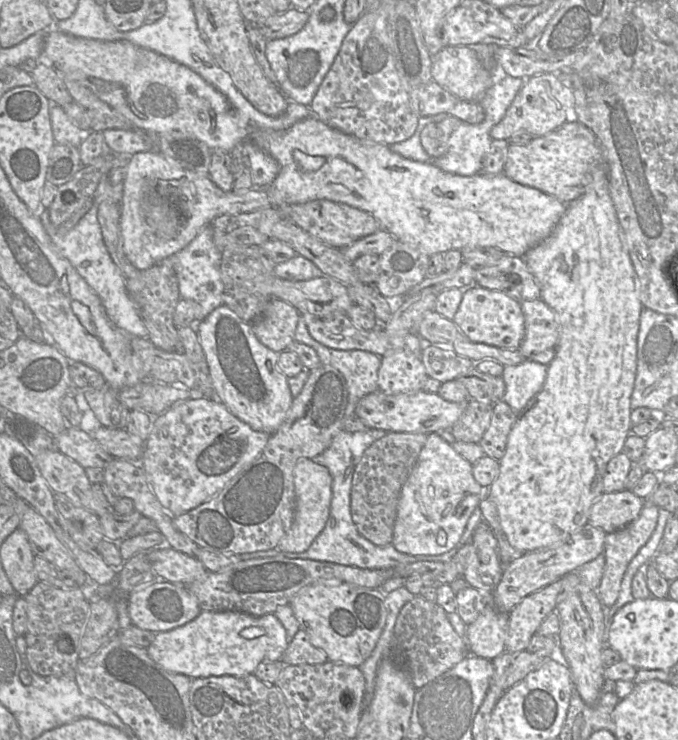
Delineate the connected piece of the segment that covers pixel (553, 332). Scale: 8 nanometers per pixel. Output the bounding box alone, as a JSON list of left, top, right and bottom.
[518,299,560,365]

